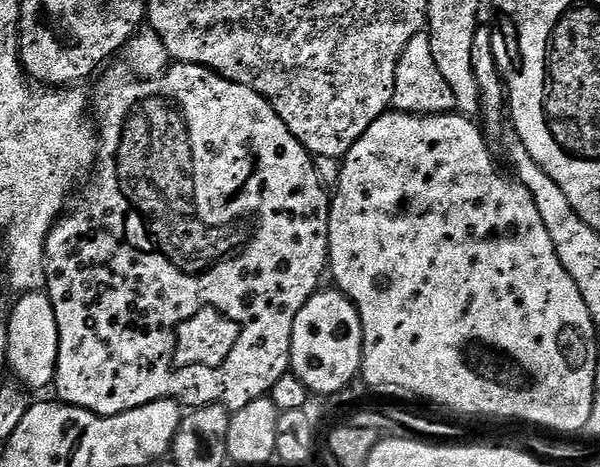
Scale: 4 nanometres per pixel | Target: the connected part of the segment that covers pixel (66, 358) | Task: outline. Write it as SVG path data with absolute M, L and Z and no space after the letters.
M179 63L166 68L157 79L144 79L135 77L128 73L125 66L110 71L98 83L94 95L92 91L92 115L96 120L98 132L98 161L92 168L94 180L83 186L77 192L76 198L67 206L63 215L54 222L54 227L46 238L46 281L44 291L50 296L52 308L55 309L56 322L59 325L59 357L56 359L56 371L52 384L52 391L55 391L57 398L68 404L69 407L79 407L85 411L91 411L97 415L119 415L128 413L132 409L147 407L149 403L158 403L162 399L179 399L187 403L187 408L207 407L210 403L218 403L227 411L233 413L244 409L257 399L265 399L270 394L272 385L280 381L290 371L290 346L292 345L292 325L296 321L296 313L304 309L304 305L312 298L315 291L319 290L322 274L325 276L328 271L328 260L330 257L330 201L331 192L327 184L323 183L315 156L307 151L302 142L291 133L288 125L280 121L276 109L260 93L248 89L248 85L240 85L236 81L226 79L217 75L215 71L209 71L207 67L201 67L195 63Z

